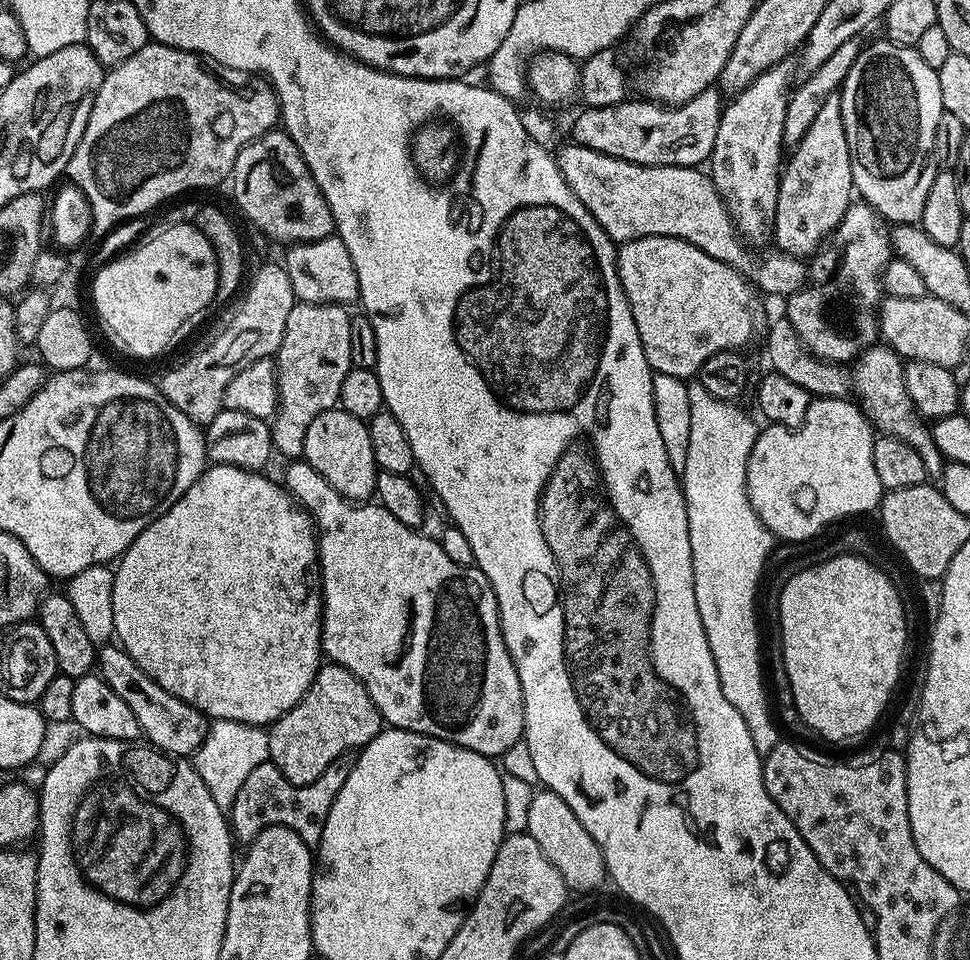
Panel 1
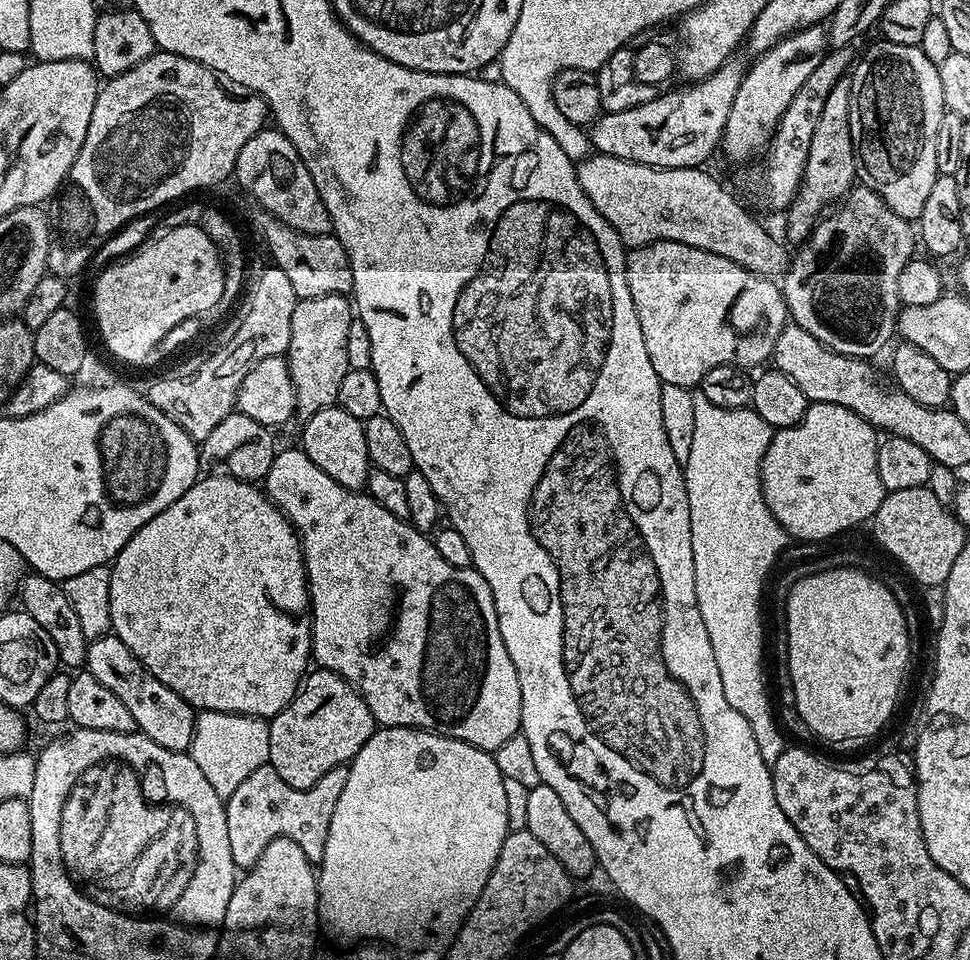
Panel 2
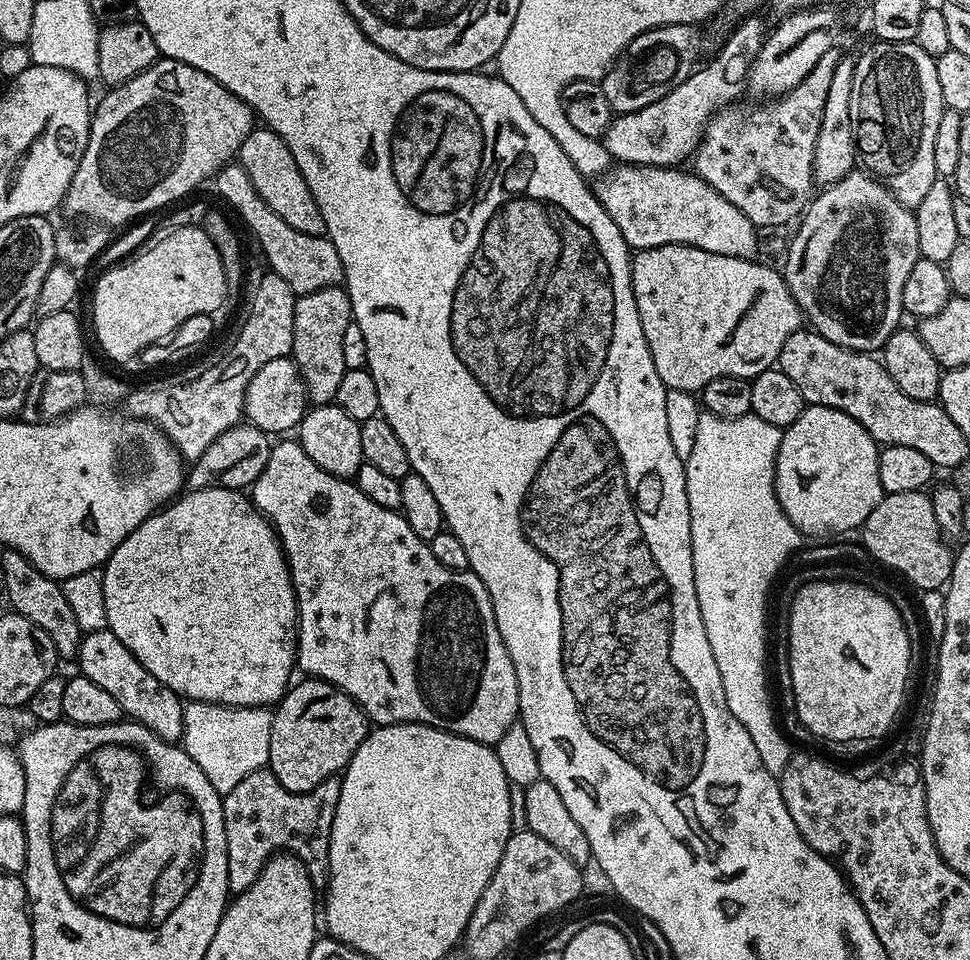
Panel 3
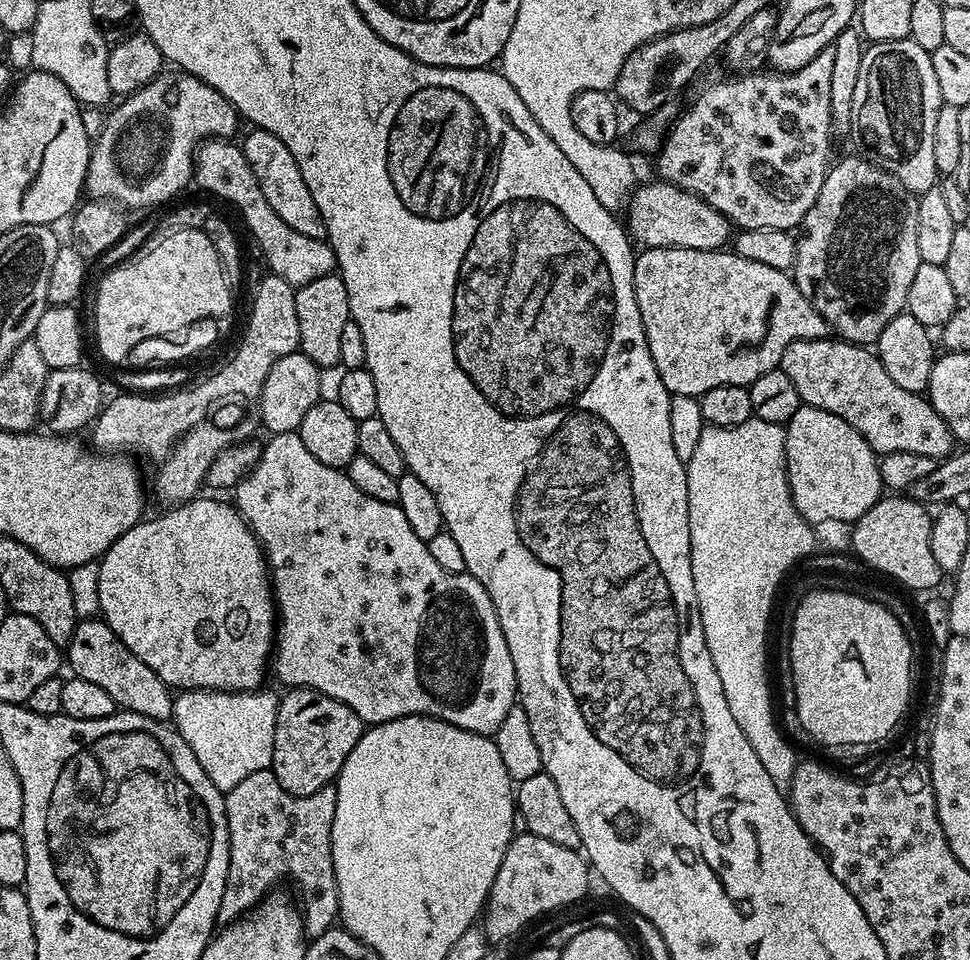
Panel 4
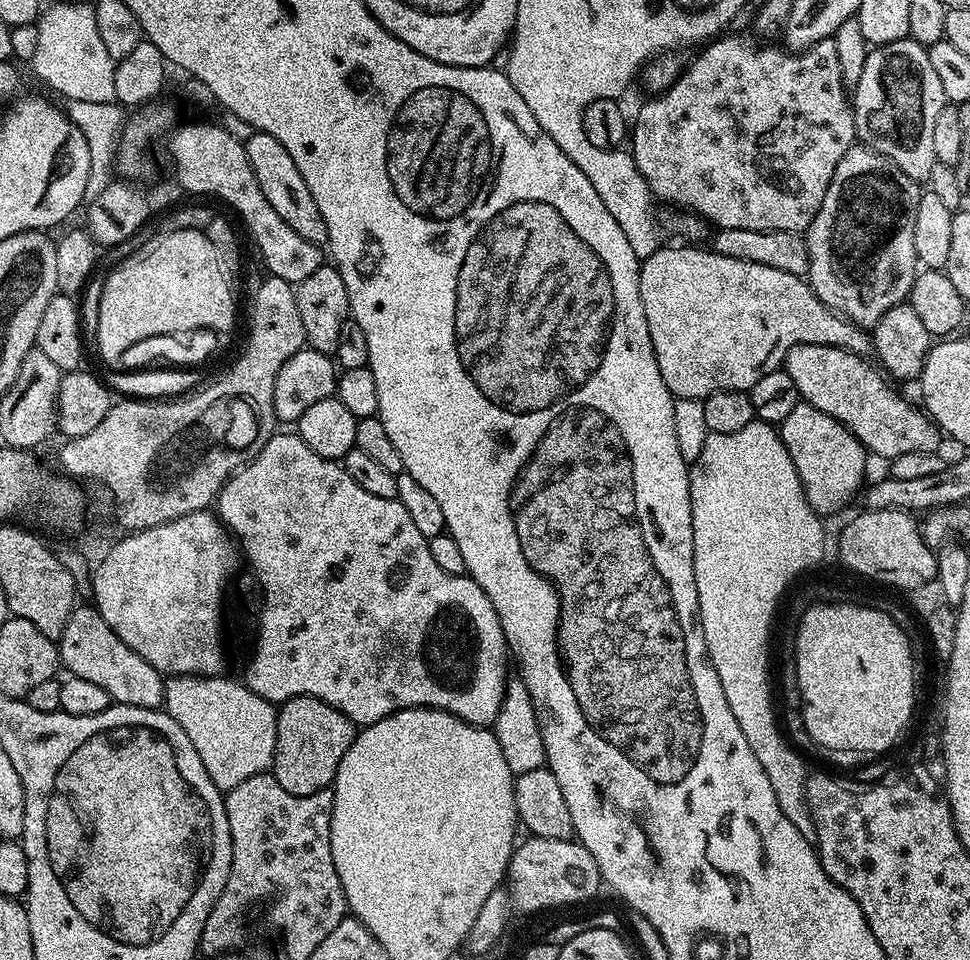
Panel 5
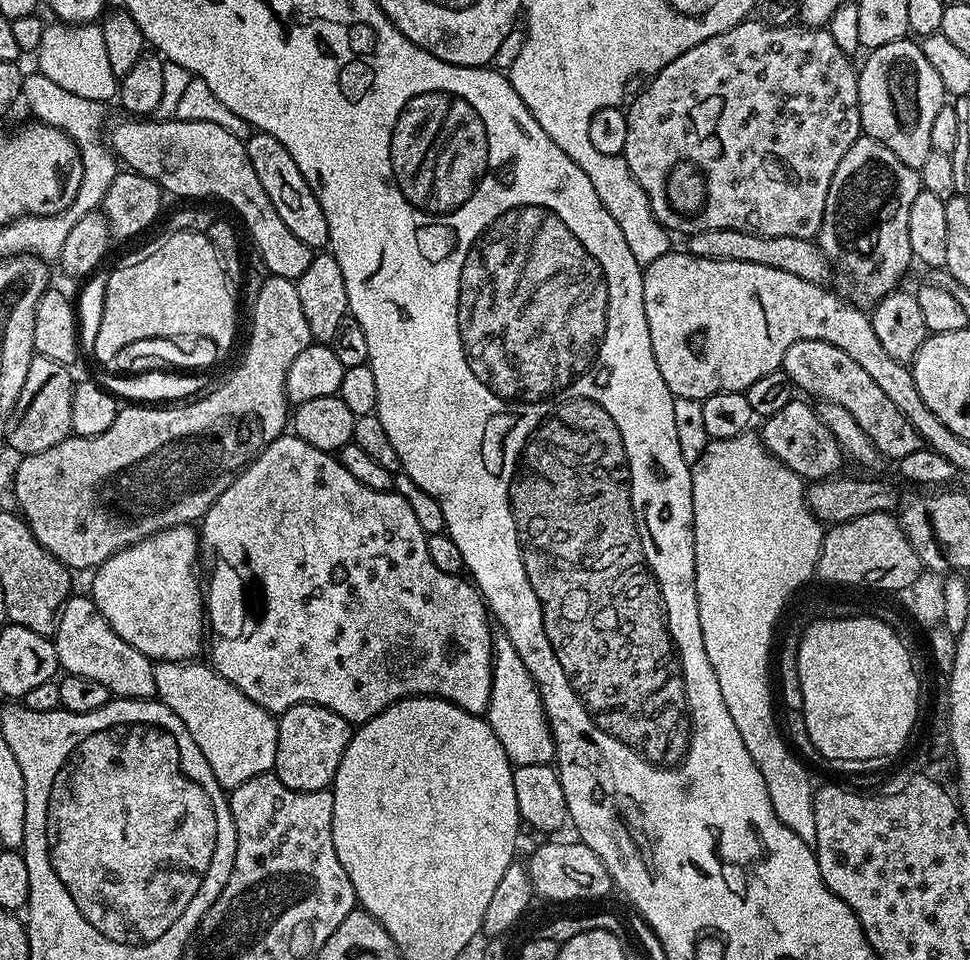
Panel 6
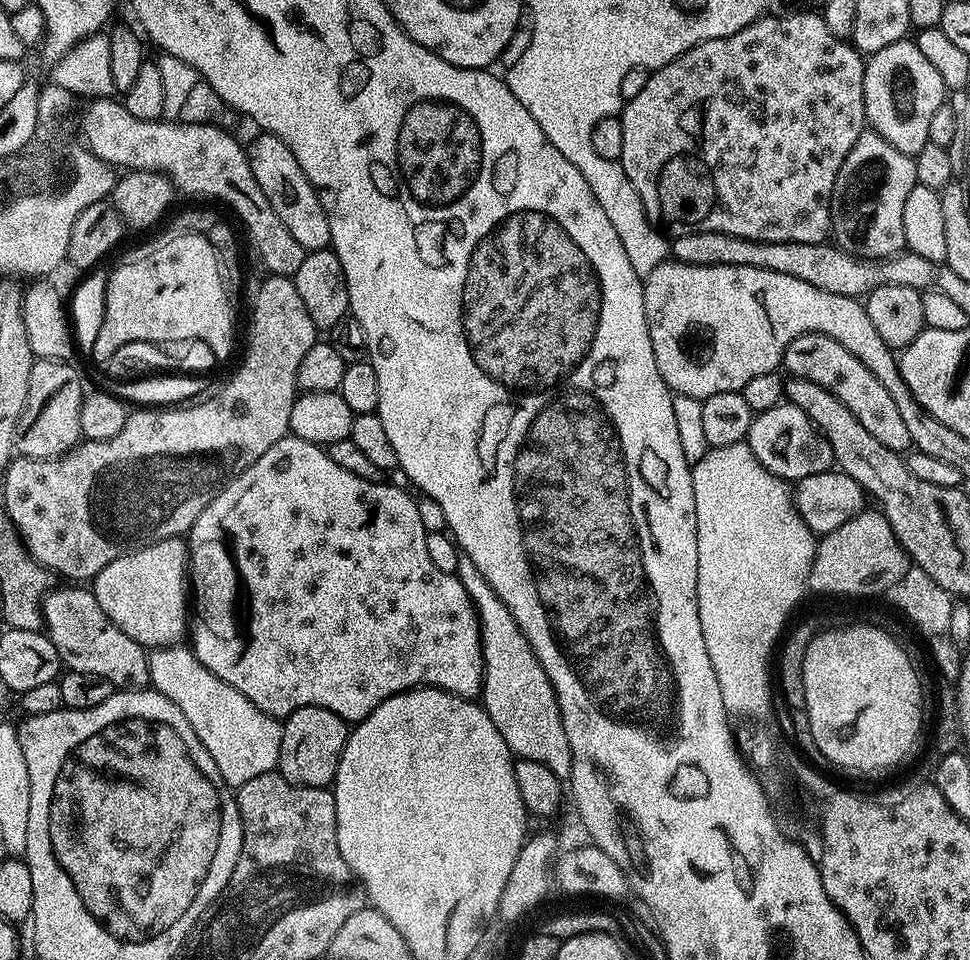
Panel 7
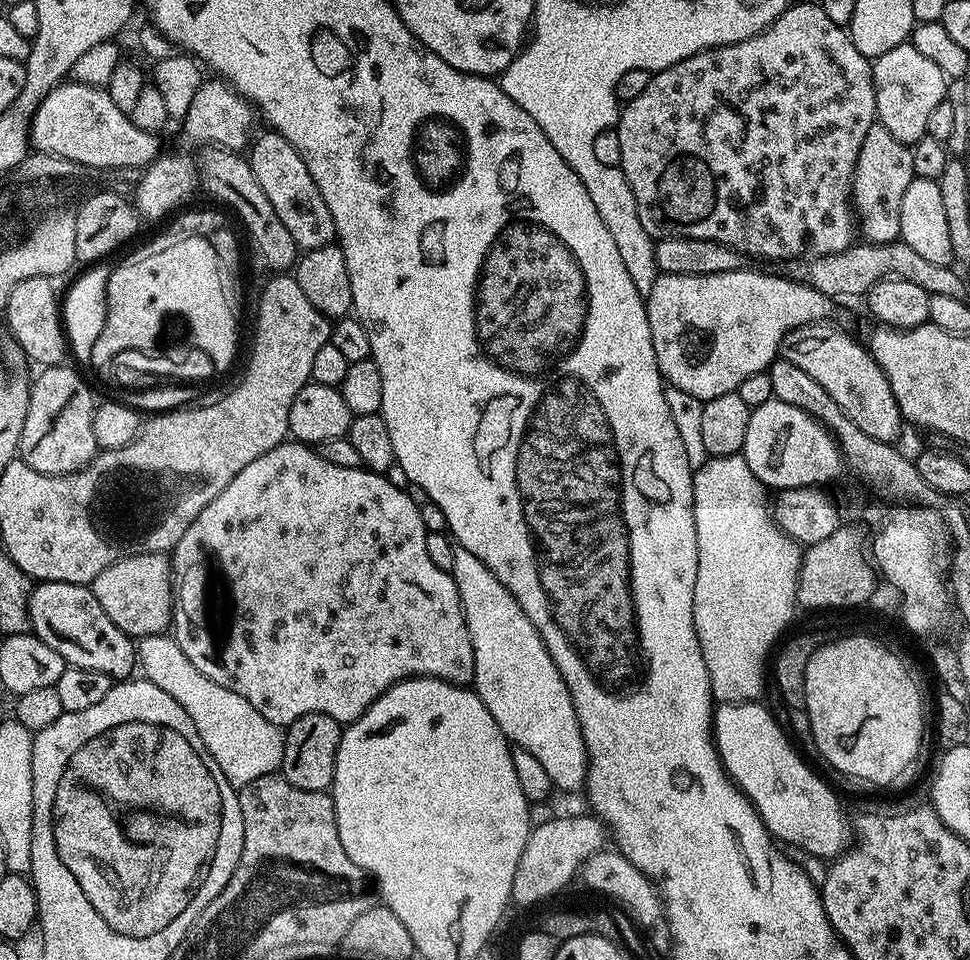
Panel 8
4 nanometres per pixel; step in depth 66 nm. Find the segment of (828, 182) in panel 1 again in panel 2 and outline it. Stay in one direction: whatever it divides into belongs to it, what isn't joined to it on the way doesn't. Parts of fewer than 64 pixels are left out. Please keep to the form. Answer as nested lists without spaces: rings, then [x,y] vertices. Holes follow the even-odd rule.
[[[848,78],[834,82],[834,88],[822,106],[822,118],[818,118],[818,126],[814,126],[814,138],[810,138],[810,150],[800,178],[800,189],[786,209],[788,236],[795,242],[802,242],[825,209],[835,205],[857,183],[858,161],[850,138],[851,85],[852,81]]]

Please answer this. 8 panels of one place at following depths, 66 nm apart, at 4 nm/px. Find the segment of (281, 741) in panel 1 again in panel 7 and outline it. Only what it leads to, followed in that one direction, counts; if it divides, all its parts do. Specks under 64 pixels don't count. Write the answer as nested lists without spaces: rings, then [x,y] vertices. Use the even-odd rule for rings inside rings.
[[[318,706],[294,710],[283,721],[280,733],[280,762],[278,771],[291,784],[303,788],[328,788],[337,779],[338,762],[348,741],[349,725],[338,714]]]

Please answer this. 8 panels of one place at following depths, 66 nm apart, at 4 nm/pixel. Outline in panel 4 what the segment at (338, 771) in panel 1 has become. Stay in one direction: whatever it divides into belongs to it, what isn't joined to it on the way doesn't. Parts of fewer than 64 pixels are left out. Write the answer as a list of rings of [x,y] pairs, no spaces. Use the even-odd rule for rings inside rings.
[[[258,770],[258,774],[250,774],[243,782],[238,782],[227,792],[224,797],[224,813],[228,823],[228,841],[230,842],[230,862],[228,863],[228,873],[226,874],[226,890],[222,894],[222,906],[218,906],[216,915],[217,925],[225,926],[232,923],[233,920],[240,919],[245,912],[251,912],[265,896],[273,891],[275,884],[280,884],[283,880],[289,880],[290,883],[296,884],[300,891],[298,895],[298,907],[304,918],[304,930],[309,937],[315,938],[321,936],[327,928],[333,927],[337,923],[340,915],[340,903],[338,902],[338,882],[334,874],[334,858],[332,857],[332,823],[334,822],[334,810],[336,809],[336,789],[329,786],[318,790],[309,796],[295,796],[286,790],[278,782],[278,778],[271,770]]]

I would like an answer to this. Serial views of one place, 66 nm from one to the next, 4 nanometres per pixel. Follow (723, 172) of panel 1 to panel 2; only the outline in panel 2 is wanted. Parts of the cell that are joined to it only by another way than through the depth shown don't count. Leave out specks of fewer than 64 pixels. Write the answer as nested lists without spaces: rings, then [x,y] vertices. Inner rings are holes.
[[[809,26],[779,40],[770,50],[759,53],[753,59],[756,61],[747,65],[738,94],[734,94],[734,106],[730,106],[730,118],[726,118],[724,127],[722,152],[732,160],[748,160],[759,148],[760,151],[767,149],[786,106],[790,106],[794,94],[802,90],[802,82],[814,74],[814,66],[818,66],[825,51],[825,29]]]

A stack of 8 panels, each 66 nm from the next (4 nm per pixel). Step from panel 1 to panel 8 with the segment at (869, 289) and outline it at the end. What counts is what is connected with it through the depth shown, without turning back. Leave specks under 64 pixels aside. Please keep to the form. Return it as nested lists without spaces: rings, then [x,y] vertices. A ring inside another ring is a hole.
[[[878,122],[866,130],[866,142],[858,154],[856,169],[852,175],[852,198],[858,213],[858,232],[867,243],[888,244],[900,235],[900,211],[902,194],[914,179],[914,158],[909,145],[898,142],[886,126]]]

